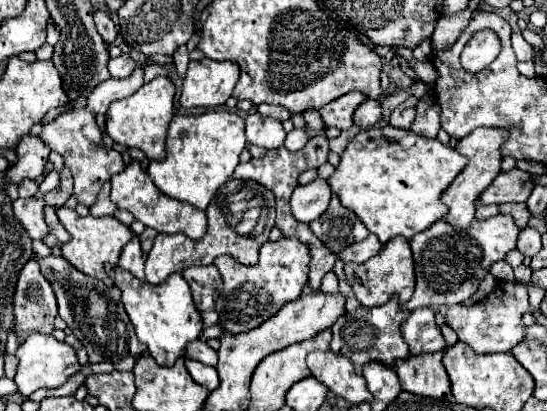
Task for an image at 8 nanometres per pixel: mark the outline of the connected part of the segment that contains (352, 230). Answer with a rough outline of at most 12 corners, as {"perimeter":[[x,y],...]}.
{"perimeter":[[335,194],[309,228],[331,252],[363,242],[369,230]]}

